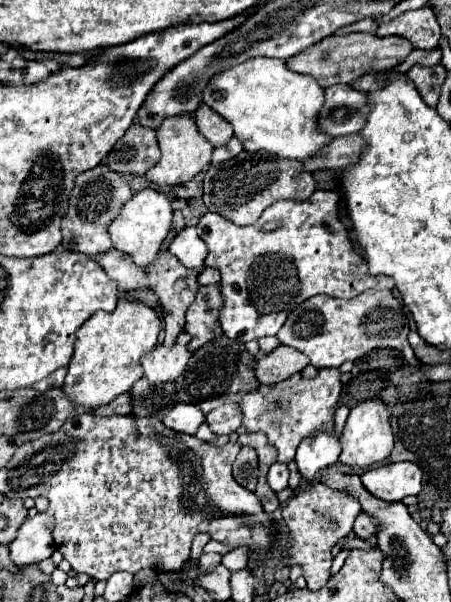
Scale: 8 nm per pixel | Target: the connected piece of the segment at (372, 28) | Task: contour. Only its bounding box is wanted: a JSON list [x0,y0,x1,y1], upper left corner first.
[337,19,377,35]

